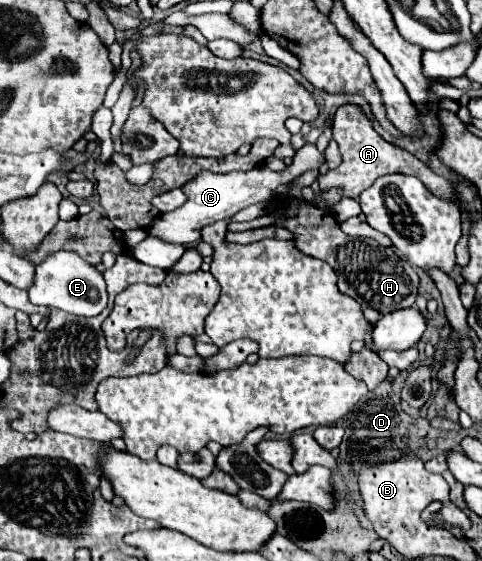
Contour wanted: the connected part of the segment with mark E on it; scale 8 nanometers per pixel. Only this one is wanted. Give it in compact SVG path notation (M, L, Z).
M54 252L36 266L36 280L30 288L30 302L58 308L76 316L98 316L106 308L106 282L102 274L74 252Z

